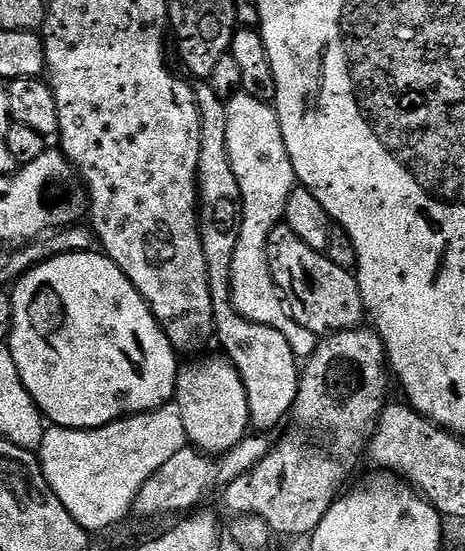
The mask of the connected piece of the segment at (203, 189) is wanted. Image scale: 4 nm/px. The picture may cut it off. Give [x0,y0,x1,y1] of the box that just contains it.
[195,85,301,433]

